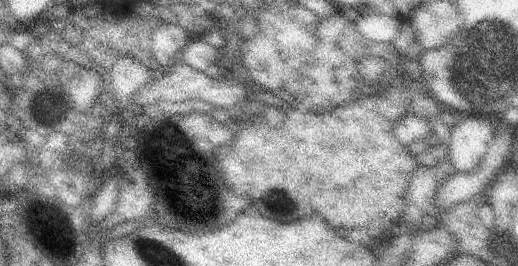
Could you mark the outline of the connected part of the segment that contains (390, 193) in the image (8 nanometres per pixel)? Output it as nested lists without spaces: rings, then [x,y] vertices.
[[[392,80],[390,84],[384,84],[384,88],[374,90],[348,106],[334,108],[332,112],[308,112],[298,106],[286,106],[282,112],[284,120],[274,128],[268,126],[264,118],[266,112],[258,112],[244,122],[242,130],[232,132],[232,144],[214,148],[214,156],[220,164],[226,186],[236,196],[248,196],[262,216],[278,222],[290,222],[290,218],[300,220],[302,216],[318,212],[332,228],[356,226],[366,230],[368,236],[378,238],[392,228],[394,220],[400,222],[412,212],[402,196],[408,194],[410,176],[418,166],[416,150],[404,146],[394,136],[394,126],[408,114],[410,104],[410,92],[406,86]]]

